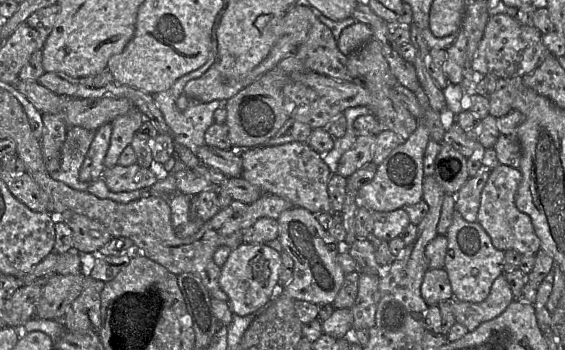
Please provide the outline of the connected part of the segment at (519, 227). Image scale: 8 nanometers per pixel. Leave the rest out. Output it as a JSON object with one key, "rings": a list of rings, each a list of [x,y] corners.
{"rings":[[[500,163],[493,168],[481,193],[477,222],[485,229],[498,250],[515,250],[521,255],[535,255],[540,250],[540,239],[535,233],[531,218],[515,204],[521,179],[522,173],[518,168]]]}

